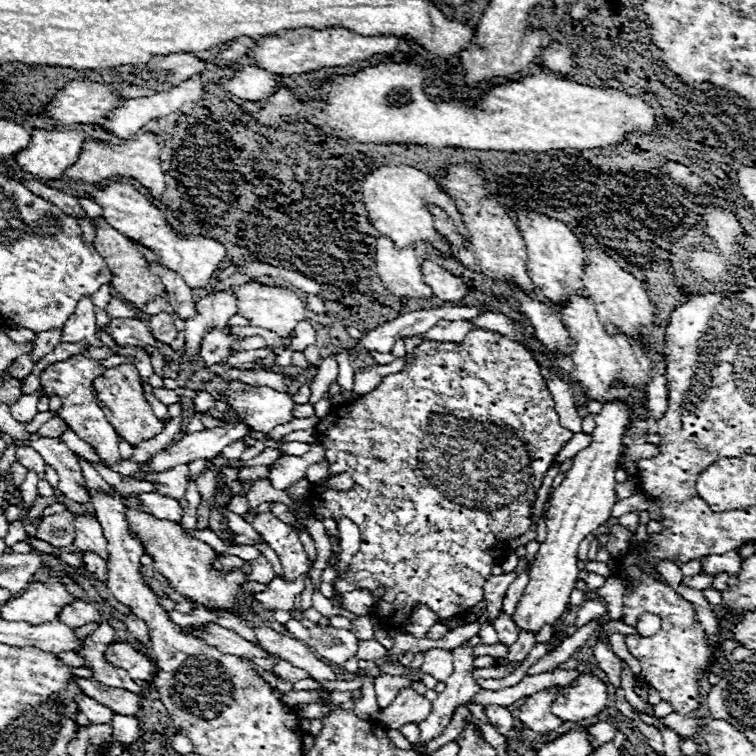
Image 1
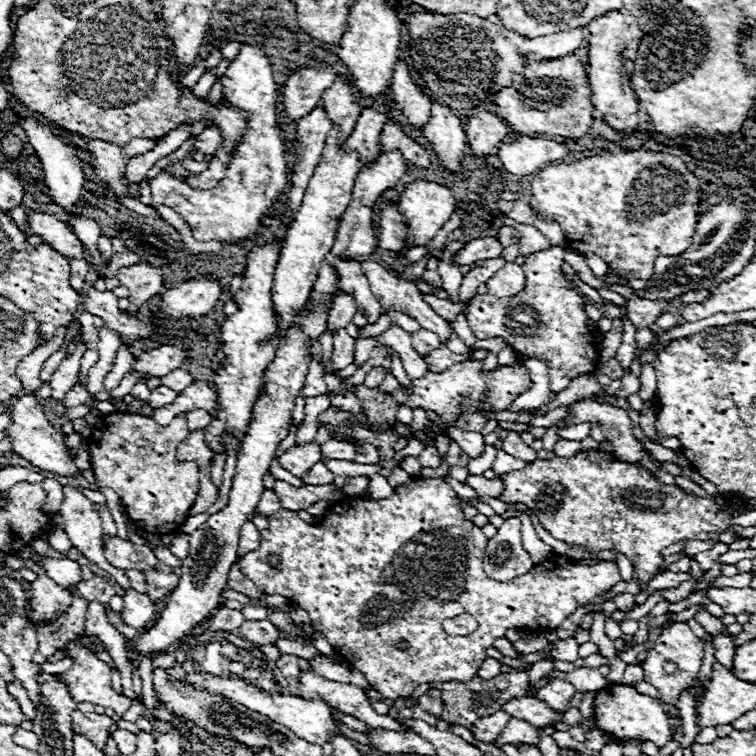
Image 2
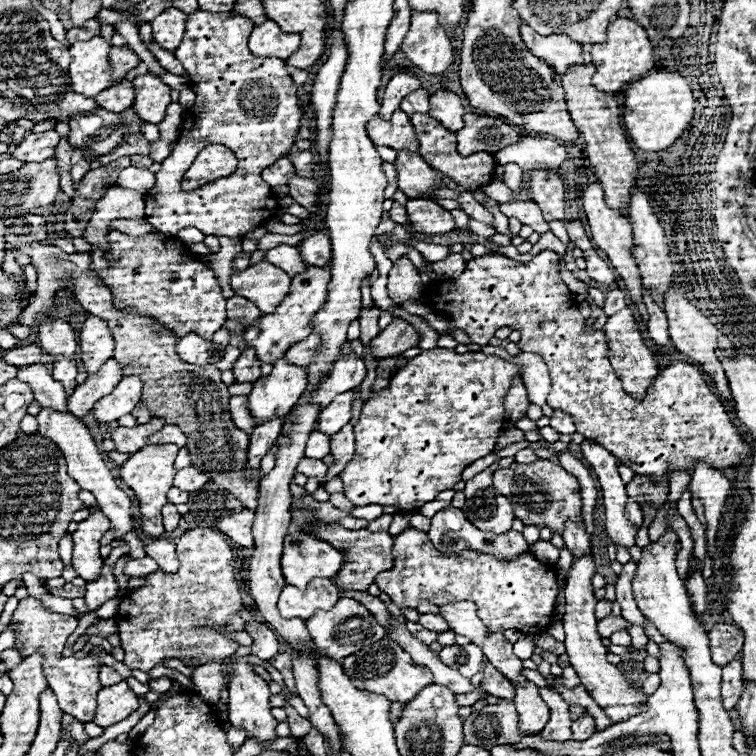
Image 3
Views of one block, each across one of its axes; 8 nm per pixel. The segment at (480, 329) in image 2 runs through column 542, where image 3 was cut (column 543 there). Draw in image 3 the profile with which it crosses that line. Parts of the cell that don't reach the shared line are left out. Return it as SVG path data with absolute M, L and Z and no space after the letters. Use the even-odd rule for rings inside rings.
M542 250L528 264L514 262L496 252L472 258L470 262L466 262L466 270L454 280L454 292L446 294L444 288L438 288L438 280L432 280L426 286L426 294L430 300L430 308L438 316L452 320L454 326L464 330L474 344L480 346L488 344L494 332L502 326L518 330L520 332L518 348L522 352L534 352L542 356L542 360L548 366L552 380L548 404L552 408L568 412L580 434L604 446L608 452L614 452L614 456L620 458L622 464L626 464L640 476L654 476L654 478L668 476L666 468L670 464L688 470L692 474L692 466L700 460L712 464L718 470L728 470L752 452L752 446L746 446L736 426L732 424L730 414L724 408L724 402L714 394L714 388L704 378L700 378L704 374L700 372L698 366L684 362L666 366L664 370L658 372L652 386L648 388L648 396L642 402L634 400L630 394L622 390L616 372L606 358L608 354L606 336L604 332L594 332L594 328L588 328L588 332L584 332L586 320L580 316L574 296L560 280L558 254L552 250Z

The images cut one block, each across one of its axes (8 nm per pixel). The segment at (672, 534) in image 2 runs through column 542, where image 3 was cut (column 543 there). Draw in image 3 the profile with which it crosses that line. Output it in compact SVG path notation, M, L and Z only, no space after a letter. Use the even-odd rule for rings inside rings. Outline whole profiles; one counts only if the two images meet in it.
M538 458L532 464L514 462L510 464L510 468L496 470L494 484L502 496L510 498L516 518L522 520L526 526L538 526L538 528L548 526L554 528L554 532L562 534L566 520L584 524L580 484L570 472L566 472L558 464L552 464L542 458Z

